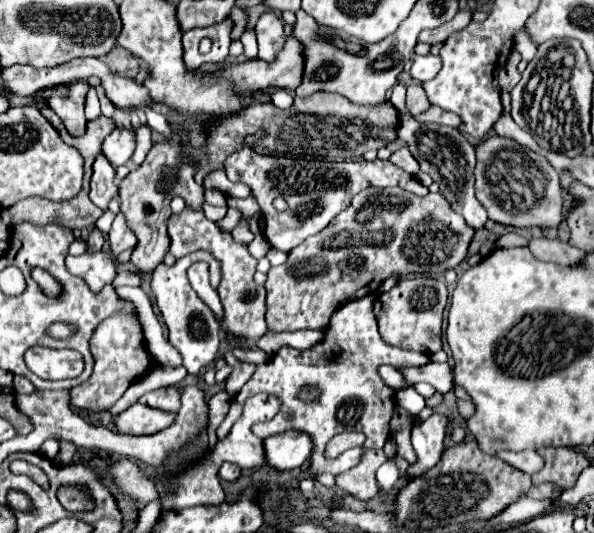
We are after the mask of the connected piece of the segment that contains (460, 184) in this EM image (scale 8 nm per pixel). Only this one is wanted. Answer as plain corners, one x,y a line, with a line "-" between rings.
402,82
392,88
390,102
402,114
400,126
398,126
398,138
406,142
412,156
418,160
420,170
430,174
432,180
438,182
440,194
444,194
444,198
450,202
452,210
456,210
456,214
464,216
464,220
468,222
470,228
474,228
474,230
484,228
488,222
486,210
474,196
474,164
476,164
474,146
462,136
462,132
458,128
448,128
448,126
438,126
438,124
422,124
418,120
414,120
414,116
408,114
408,108
406,108
406,86

